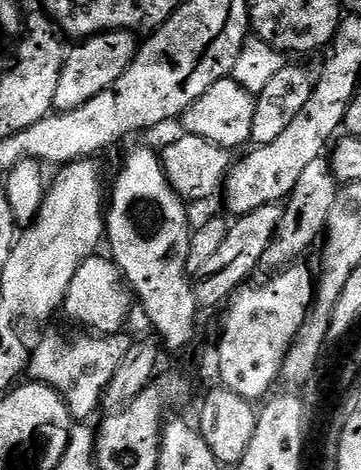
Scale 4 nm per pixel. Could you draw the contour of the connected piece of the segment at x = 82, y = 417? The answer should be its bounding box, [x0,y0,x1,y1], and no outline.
[26,334,130,422]

